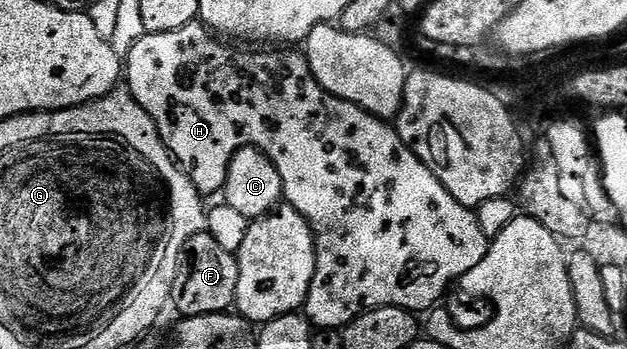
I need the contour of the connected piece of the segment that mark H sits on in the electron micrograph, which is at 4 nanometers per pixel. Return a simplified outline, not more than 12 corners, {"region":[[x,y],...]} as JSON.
{"region":[[144,33],[126,87],[205,196],[236,151],[316,242],[302,311],[427,312],[490,240],[296,49]]}

